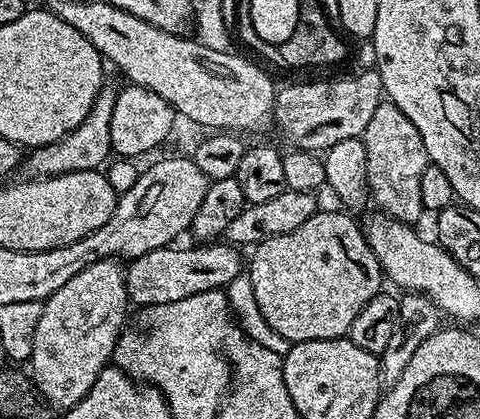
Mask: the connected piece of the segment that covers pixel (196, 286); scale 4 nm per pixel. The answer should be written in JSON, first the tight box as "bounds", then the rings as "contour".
{"bounds":[126,242,243,308],"contour":[[[225,242],[201,244],[199,248],[165,247],[132,259],[126,267],[130,303],[139,308],[183,300],[198,292],[225,288],[243,270],[240,251]]]}

